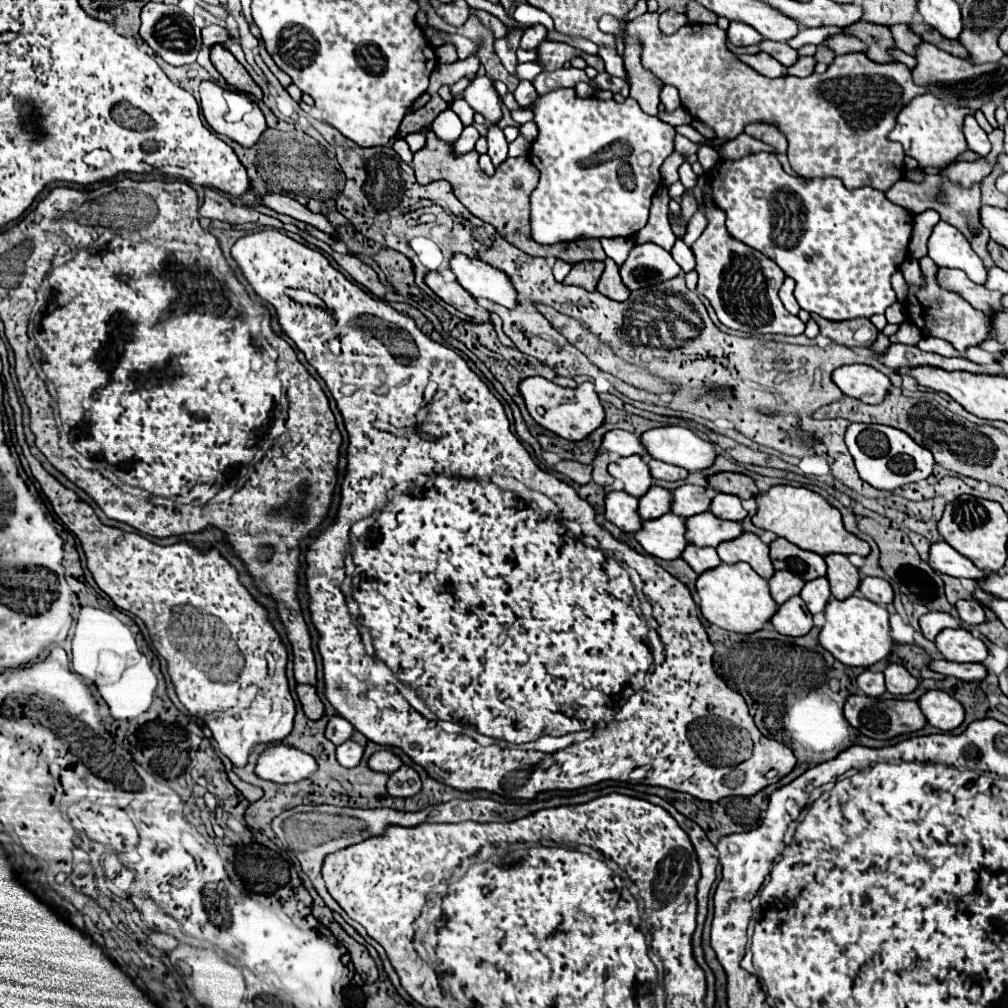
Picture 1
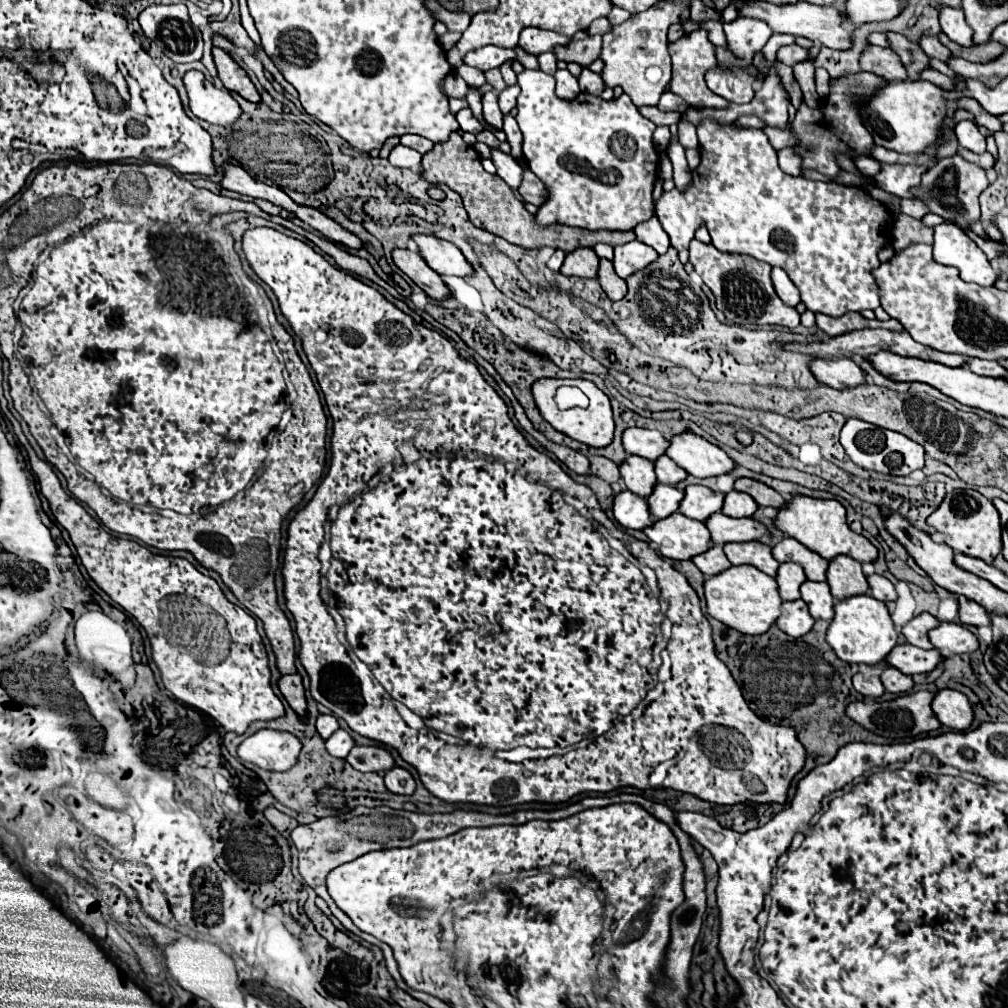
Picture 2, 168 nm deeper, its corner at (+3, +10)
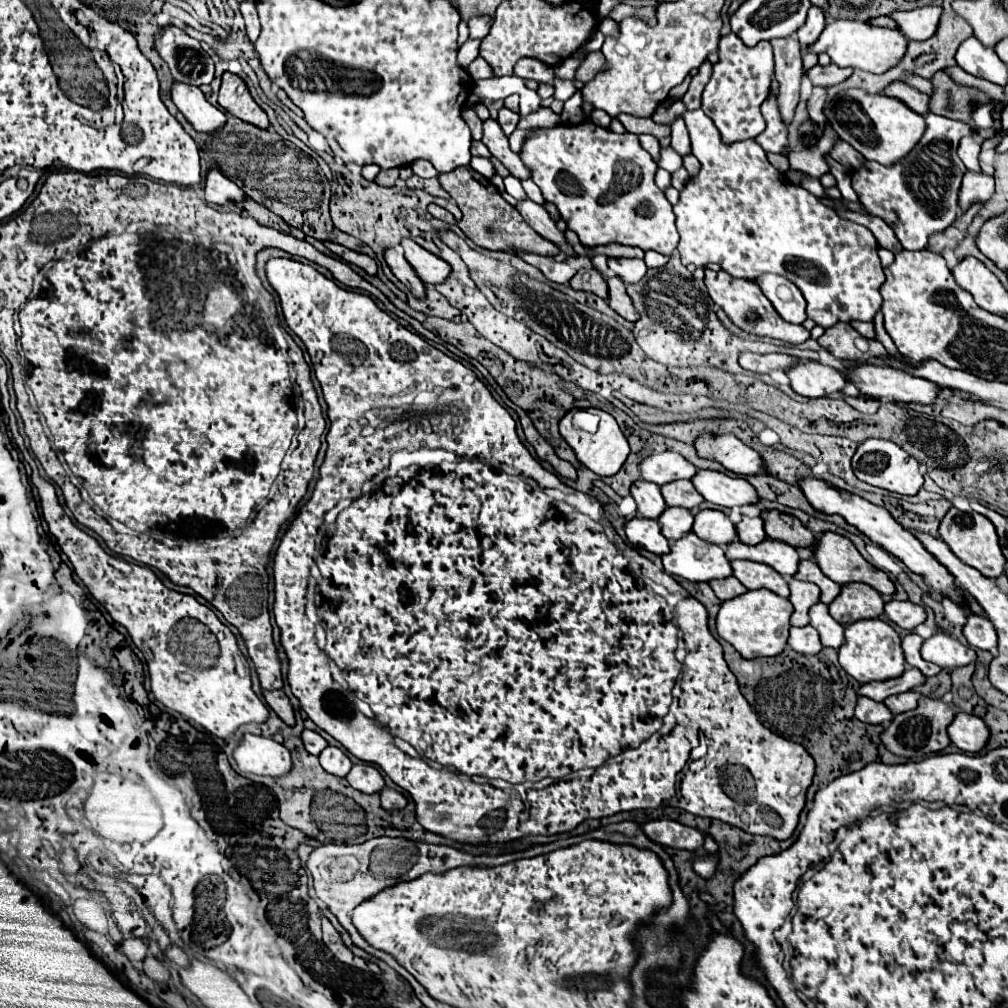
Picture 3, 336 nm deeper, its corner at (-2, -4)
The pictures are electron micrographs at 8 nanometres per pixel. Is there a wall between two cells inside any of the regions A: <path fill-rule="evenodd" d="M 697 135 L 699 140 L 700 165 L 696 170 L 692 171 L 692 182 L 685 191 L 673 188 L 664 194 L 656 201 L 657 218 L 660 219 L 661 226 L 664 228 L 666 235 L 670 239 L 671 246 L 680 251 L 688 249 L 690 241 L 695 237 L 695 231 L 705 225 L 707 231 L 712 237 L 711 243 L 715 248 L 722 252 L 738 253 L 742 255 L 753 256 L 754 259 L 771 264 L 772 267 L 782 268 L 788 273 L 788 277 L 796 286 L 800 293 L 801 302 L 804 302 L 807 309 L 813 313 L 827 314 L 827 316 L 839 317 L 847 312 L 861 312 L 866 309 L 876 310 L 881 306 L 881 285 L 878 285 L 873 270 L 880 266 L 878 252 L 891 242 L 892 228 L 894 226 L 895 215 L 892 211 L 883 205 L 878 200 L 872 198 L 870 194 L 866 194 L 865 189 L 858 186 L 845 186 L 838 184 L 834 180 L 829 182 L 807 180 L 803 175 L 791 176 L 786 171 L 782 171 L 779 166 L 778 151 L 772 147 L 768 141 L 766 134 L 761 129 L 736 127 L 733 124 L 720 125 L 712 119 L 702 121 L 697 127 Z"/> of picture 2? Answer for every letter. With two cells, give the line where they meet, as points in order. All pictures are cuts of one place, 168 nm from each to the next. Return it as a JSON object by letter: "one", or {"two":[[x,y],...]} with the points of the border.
{"A":"one"}

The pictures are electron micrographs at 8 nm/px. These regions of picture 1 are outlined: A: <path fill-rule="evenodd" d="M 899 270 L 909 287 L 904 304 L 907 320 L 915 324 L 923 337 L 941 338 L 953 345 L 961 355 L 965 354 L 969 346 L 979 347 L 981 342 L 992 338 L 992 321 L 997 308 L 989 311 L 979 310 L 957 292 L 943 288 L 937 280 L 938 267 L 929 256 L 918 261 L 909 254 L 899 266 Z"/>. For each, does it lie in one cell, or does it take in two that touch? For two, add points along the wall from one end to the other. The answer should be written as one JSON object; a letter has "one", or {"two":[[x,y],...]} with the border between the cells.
{"A":{"two":[[918,261],[923,283],[919,285],[908,284]]}}

